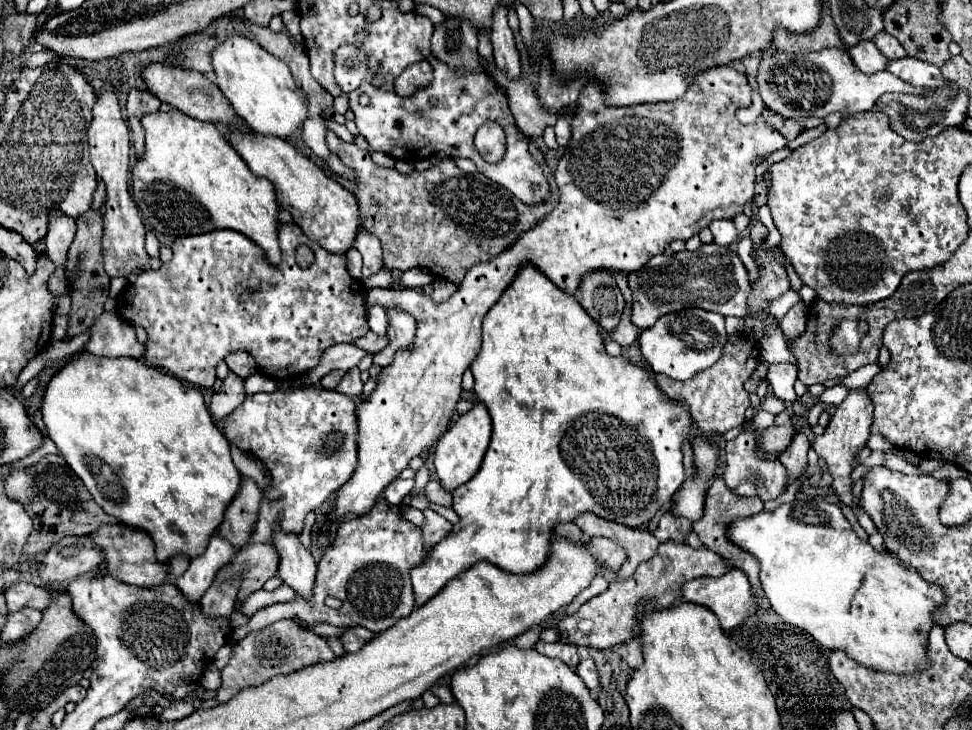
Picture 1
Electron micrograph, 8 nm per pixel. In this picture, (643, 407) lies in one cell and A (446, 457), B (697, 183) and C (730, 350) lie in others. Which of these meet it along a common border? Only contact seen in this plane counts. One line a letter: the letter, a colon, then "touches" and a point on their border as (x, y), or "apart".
A: touches (486, 448)
B: touches (506, 289)
C: touches (674, 399)

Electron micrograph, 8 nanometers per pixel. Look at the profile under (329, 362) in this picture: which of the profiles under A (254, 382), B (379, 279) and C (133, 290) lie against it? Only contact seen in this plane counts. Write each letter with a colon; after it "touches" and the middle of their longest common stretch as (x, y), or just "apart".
A: apart
B: apart
C: touches (325, 352)

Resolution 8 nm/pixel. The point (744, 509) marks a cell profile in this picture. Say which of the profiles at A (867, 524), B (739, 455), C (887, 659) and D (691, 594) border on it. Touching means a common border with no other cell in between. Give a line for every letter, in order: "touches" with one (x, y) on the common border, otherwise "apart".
A: apart
B: touches (725, 483)
C: touches (744, 550)
D: touches (747, 580)

